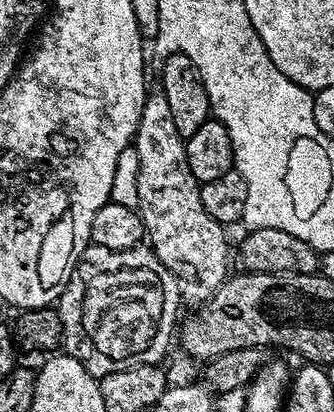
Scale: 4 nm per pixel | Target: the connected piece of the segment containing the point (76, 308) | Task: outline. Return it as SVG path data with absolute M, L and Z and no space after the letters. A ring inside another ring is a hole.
M73 275L65 287L65 291L61 294L55 304L55 308L58 311L59 318L62 323L63 340L62 346L64 352L70 354L71 357L76 358L96 380L102 380L105 375L115 374L117 371L127 371L131 369L145 369L147 365L153 365L166 358L166 355L170 352L171 341L173 338L179 323L179 315L171 311L172 308L166 307L162 309L157 315L157 321L155 321L155 329L149 337L149 341L145 343L145 347L141 351L135 351L131 353L131 356L126 356L123 359L112 359L106 354L99 353L98 349L95 349L95 345L91 339L89 339L83 325L83 307L85 303L85 284L84 278L79 278L78 275Z

